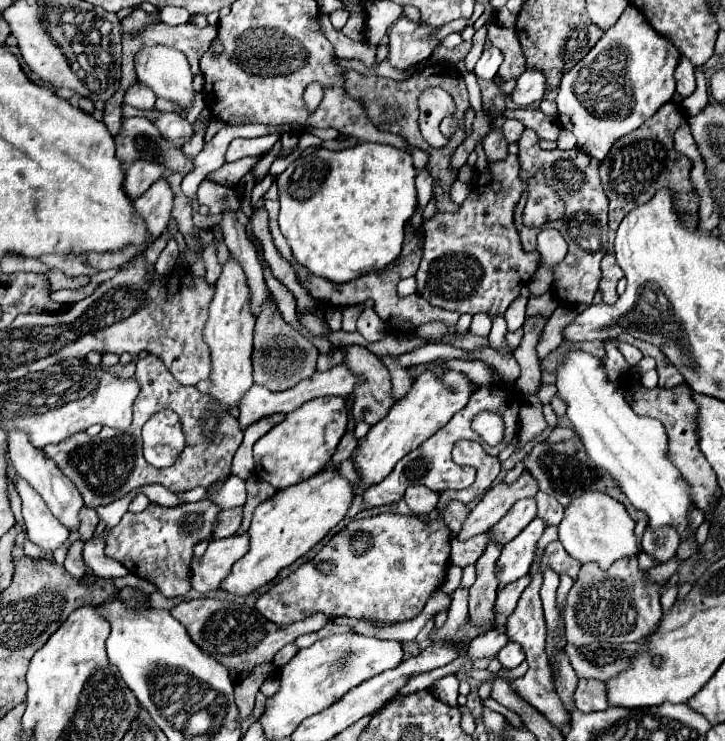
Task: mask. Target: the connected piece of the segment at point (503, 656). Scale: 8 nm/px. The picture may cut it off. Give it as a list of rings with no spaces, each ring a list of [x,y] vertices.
[[[509,643],[509,645],[505,645],[501,651],[499,651],[499,655],[497,655],[497,659],[501,661],[501,665],[505,667],[505,669],[515,669],[515,667],[519,667],[523,661],[525,661],[525,653],[523,653],[523,647],[519,645],[519,643]]]

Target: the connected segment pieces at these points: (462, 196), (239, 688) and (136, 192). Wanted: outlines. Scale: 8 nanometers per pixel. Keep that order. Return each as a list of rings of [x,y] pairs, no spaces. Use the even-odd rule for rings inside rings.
[[[456,180],[451,188],[451,199],[454,203],[461,205],[471,192],[471,185]]]
[[[271,663],[269,665],[261,665],[253,669],[255,673],[251,673],[247,679],[243,679],[241,683],[235,685],[235,703],[239,709],[239,723],[243,723],[255,705],[255,695],[259,691],[259,687],[263,685],[263,681],[271,675]]]
[[[133,161],[123,183],[127,195],[137,199],[151,187],[151,183],[155,183],[163,175],[163,171],[163,165],[159,165],[157,161]]]

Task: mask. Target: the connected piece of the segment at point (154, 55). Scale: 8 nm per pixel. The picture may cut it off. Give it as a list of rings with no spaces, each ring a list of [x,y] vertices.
[[[167,45],[141,47],[135,55],[135,71],[141,83],[145,83],[157,97],[173,99],[175,103],[189,107],[193,101],[193,73],[183,53]]]

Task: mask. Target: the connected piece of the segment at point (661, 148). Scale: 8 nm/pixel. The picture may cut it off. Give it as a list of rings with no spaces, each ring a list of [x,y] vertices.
[[[669,101],[667,105],[663,105],[655,117],[651,117],[651,121],[645,121],[635,133],[629,133],[627,137],[621,137],[611,153],[601,161],[601,183],[605,189],[605,195],[609,199],[609,249],[605,253],[605,257],[601,259],[601,269],[603,269],[603,279],[599,283],[599,291],[603,293],[603,303],[613,305],[617,301],[617,281],[623,277],[621,267],[615,261],[615,253],[613,253],[613,239],[615,239],[615,231],[621,223],[621,219],[625,217],[625,213],[629,213],[633,207],[649,201],[657,189],[669,187],[681,201],[679,207],[693,211],[693,215],[687,217],[687,223],[695,225],[697,223],[697,195],[693,193],[693,187],[689,183],[689,171],[691,171],[691,161],[677,153],[673,149],[673,133],[675,129],[683,123],[683,111],[677,103]]]

